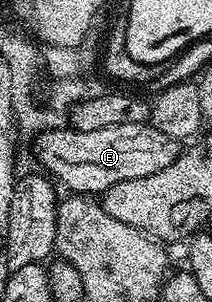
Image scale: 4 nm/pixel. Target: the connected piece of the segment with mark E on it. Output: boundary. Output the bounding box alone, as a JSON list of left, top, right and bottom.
[35,123,183,195]

